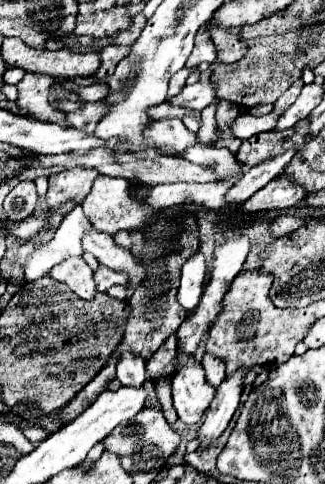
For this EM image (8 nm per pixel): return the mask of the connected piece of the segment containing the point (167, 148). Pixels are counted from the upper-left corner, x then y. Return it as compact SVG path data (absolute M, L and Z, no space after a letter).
M157 120L145 130L145 138L155 142L155 148L163 154L183 154L189 146L197 144L197 136L185 128L181 120Z

